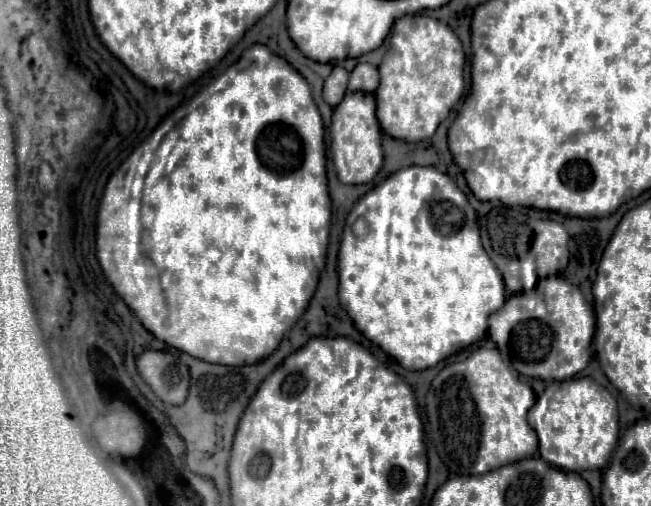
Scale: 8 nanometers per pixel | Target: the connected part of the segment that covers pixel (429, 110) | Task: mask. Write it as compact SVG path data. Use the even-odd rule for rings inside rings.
M402 16L396 20L390 40L388 40L388 52L384 54L380 70L380 86L376 90L376 116L380 120L382 130L400 140L408 142L420 142L430 138L438 124L448 118L452 106L462 98L464 92L464 50L462 42L454 34L454 30L430 16Z

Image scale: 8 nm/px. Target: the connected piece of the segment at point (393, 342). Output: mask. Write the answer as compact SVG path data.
M408 166L392 176L388 176L382 184L366 192L364 196L358 198L346 218L344 226L344 236L340 242L340 254L338 254L338 276L340 276L340 304L348 312L348 316L354 320L356 328L374 344L378 344L386 354L396 358L402 368L406 370L424 370L430 366L436 366L440 360L452 356L454 352L482 340L488 330L488 316L496 312L504 302L506 302L506 292L504 292L504 280L486 250L482 248L480 240L480 230L476 222L476 212L470 208L470 202L466 194L456 186L456 182L448 176L438 172L434 166Z

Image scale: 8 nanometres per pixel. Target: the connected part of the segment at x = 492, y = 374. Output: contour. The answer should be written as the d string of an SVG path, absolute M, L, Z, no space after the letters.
M480 348L466 360L444 366L426 394L430 436L440 460L454 474L484 474L504 466L504 462L534 456L538 436L528 426L526 414L535 402L534 390L504 364L498 350Z

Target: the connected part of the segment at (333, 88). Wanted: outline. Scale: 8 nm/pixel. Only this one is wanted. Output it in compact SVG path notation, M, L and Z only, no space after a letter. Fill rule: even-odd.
M336 66L332 70L332 74L324 80L324 100L330 106L340 104L340 98L344 98L346 94L346 86L348 86L348 72L340 66Z

